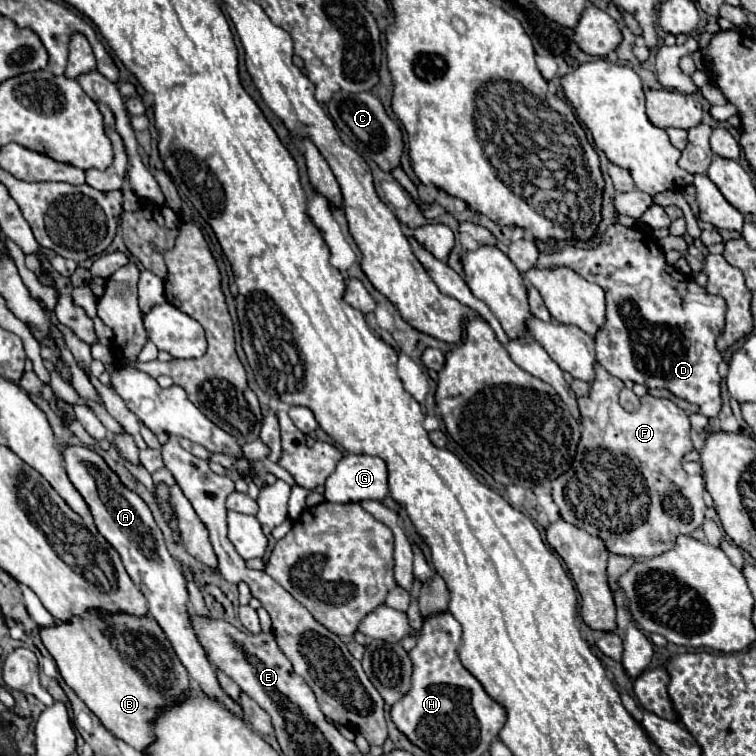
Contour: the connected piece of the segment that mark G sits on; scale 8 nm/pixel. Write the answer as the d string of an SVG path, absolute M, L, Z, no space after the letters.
M347 453L325 481L325 499L333 503L357 503L361 499L381 501L389 493L387 465L381 457Z

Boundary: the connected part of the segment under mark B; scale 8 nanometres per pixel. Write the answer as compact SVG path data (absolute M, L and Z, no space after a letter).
M125 613L105 615L105 617L87 617L87 619L73 619L65 625L57 623L55 627L47 629L41 627L41 639L47 651L57 661L59 673L65 683L83 699L83 703L99 717L109 733L117 739L125 741L137 751L147 753L147 749L155 743L153 723L157 715L165 707L171 707L173 701L181 703L189 697L189 673L181 665L179 657L175 655L171 643L167 641L163 629L153 617L131 617Z

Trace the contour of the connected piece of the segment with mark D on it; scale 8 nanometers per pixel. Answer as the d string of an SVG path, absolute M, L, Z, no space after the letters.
M611 225L601 237L597 247L561 247L551 255L539 255L535 267L555 269L569 267L587 281L597 283L605 291L607 299L607 325L597 333L595 349L599 363L621 381L633 381L639 385L669 389L675 397L681 397L699 407L705 417L717 417L721 411L721 375L717 365L721 353L715 345L723 333L727 305L723 297L711 295L705 287L693 283L693 277L685 277L681 271L665 261L665 253L641 229Z

